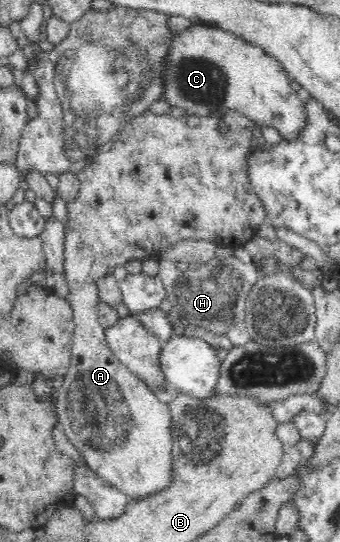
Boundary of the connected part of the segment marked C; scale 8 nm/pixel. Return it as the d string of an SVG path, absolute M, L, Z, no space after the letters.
M193 23L174 36L170 48L170 60L163 72L165 100L173 106L183 108L187 115L204 117L236 111L261 126L275 126L281 136L293 136L303 125L305 113L302 100L292 89L291 79L282 63L270 56L262 47L256 46L233 32L214 25Z

